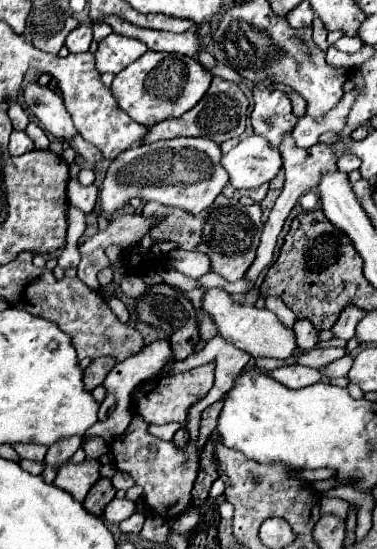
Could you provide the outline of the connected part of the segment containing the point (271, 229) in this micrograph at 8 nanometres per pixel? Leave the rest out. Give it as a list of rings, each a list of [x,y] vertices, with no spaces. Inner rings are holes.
[[[290,133],[284,138],[284,144],[280,146],[282,160],[284,160],[284,166],[282,166],[282,168],[284,168],[284,174],[286,174],[284,188],[282,188],[282,194],[278,196],[278,200],[276,200],[276,204],[274,204],[274,208],[272,208],[272,212],[270,212],[266,224],[264,224],[262,238],[260,238],[260,246],[258,246],[258,252],[256,252],[256,260],[252,262],[252,266],[248,268],[248,272],[246,272],[246,276],[244,276],[244,278],[250,280],[250,282],[256,282],[258,274],[260,274],[266,266],[270,266],[270,262],[272,262],[272,252],[274,252],[274,246],[276,246],[276,238],[278,238],[278,234],[282,232],[282,226],[284,226],[284,222],[286,222],[290,210],[296,206],[298,198],[300,198],[304,192],[308,192],[308,190],[312,190],[312,188],[318,188],[318,184],[320,184],[320,180],[322,180],[322,176],[324,176],[326,172],[336,172],[336,170],[338,170],[338,156],[334,154],[332,146],[328,146],[328,144],[316,144],[316,146],[312,146],[312,148],[304,150],[304,148],[298,148],[298,146],[294,144],[294,138],[290,135],[292,134]]]

